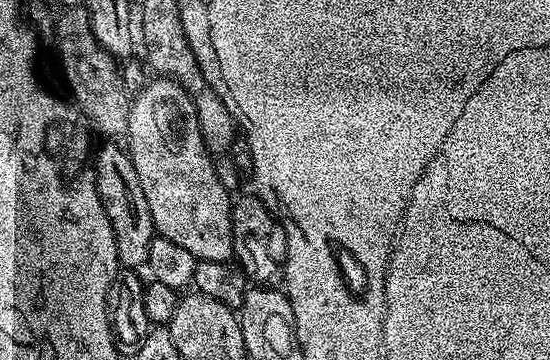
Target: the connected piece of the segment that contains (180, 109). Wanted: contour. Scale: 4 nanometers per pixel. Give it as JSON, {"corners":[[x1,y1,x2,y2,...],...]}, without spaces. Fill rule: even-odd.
{"corners":[[152,78,147,81,144,89,132,96,132,109,130,110,130,130,126,151,132,157,132,165,138,174,138,182,142,182,142,194,146,194,146,206,150,206,150,218,156,236,174,242,174,246,182,246,182,250,190,250,196,261,209,260,210,262,231,261,232,254,232,201,233,197,218,182,216,162,214,157,206,150,206,142,202,142,202,130,198,130,198,110,194,110,194,102,190,94,180,84,175,84,171,78]]}

